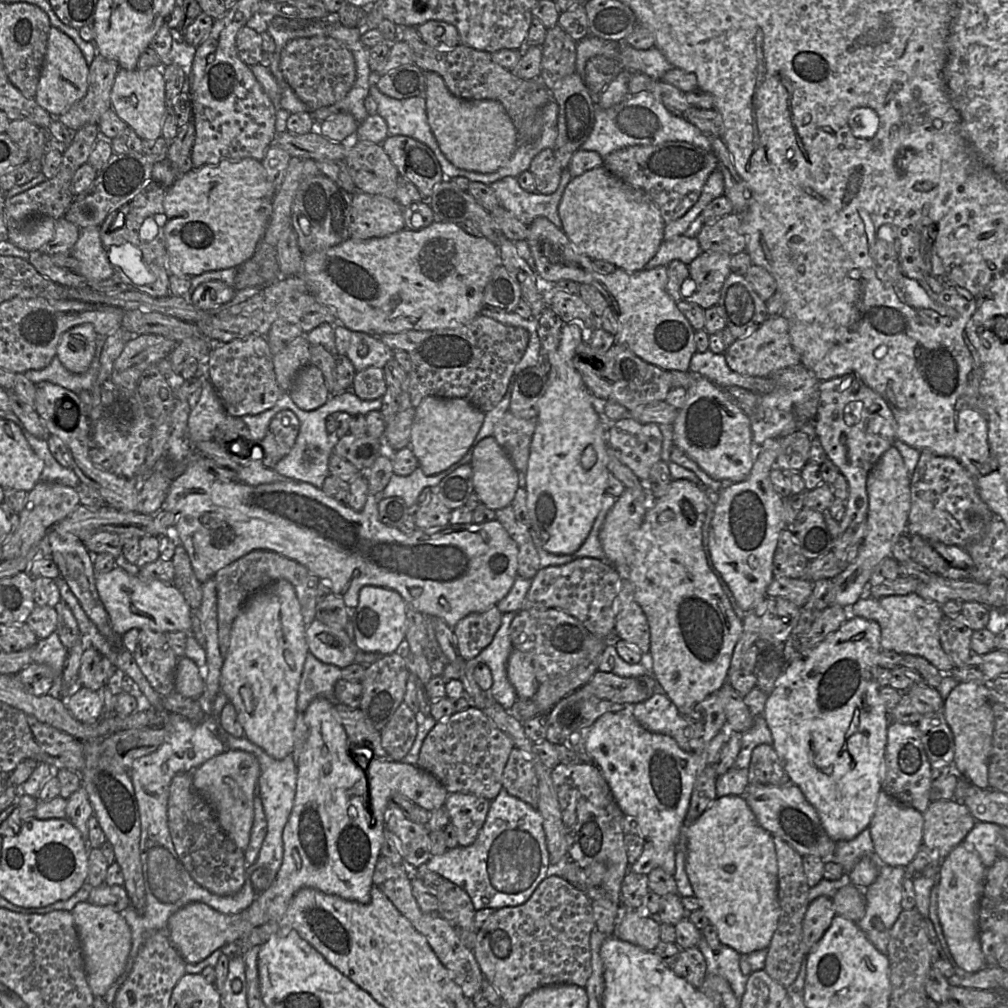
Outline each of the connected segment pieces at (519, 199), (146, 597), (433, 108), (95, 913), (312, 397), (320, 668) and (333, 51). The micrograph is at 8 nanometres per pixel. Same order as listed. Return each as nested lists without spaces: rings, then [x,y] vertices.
[[[569,169],[562,171],[557,190],[549,195],[537,191],[527,192],[516,177],[504,177],[493,184],[493,189],[501,207],[512,213],[519,221],[529,226],[537,217],[549,219],[557,228],[563,229],[558,207],[563,193],[572,179]]]
[[[119,566],[107,573],[95,575],[95,584],[112,628],[119,635],[123,636],[134,628],[150,629],[161,633],[177,631],[190,633],[193,610],[173,584],[160,580],[143,581]]]
[[[425,71],[428,123],[445,157],[457,168],[493,173],[506,165],[518,146],[518,133],[497,100],[465,100],[452,94],[436,72]]]
[[[88,901],[77,903],[72,916],[81,942],[88,985],[95,997],[103,998],[124,971],[132,947],[131,929],[120,912]]]
[[[311,363],[297,373],[289,394],[295,405],[305,411],[321,407],[330,398],[321,370]]]
[[[309,652],[298,688],[297,713],[304,713],[316,698],[325,698],[333,705],[340,703],[334,694],[334,686],[340,679],[342,679],[340,668],[321,662]]]
[[[329,36],[299,37],[290,40],[280,59],[280,70],[310,113],[334,105],[350,91],[356,80],[356,63],[350,49]]]

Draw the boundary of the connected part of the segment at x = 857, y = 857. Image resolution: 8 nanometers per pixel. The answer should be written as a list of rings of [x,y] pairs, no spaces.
[[[867,827],[851,840],[836,842],[834,853],[828,859],[840,864],[848,874],[863,857],[870,856],[874,856],[874,847]]]

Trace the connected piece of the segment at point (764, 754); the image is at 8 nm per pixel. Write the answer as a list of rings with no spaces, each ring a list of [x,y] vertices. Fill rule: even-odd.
[[[760,744],[753,749],[748,770],[749,783],[775,786],[791,783],[772,745]]]

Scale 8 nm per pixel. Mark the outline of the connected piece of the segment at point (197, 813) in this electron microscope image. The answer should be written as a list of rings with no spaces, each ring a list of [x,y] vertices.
[[[179,773],[170,783],[168,826],[175,851],[191,878],[219,896],[240,891],[245,883],[245,851],[239,849],[221,828],[213,807],[193,784],[192,773]]]

